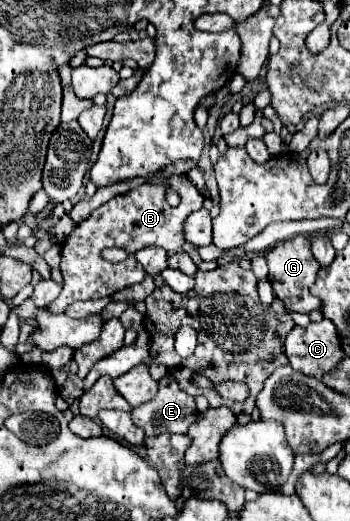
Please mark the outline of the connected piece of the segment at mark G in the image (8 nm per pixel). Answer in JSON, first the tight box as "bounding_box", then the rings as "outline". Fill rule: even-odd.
{"bounding_box":[266,236,320,314],"outline":[[[294,236],[278,246],[274,246],[272,250],[266,252],[266,260],[268,260],[268,266],[270,266],[270,274],[268,274],[268,280],[274,288],[274,294],[278,300],[284,302],[286,310],[288,312],[302,312],[302,314],[308,314],[312,310],[318,310],[320,308],[320,298],[312,296],[310,294],[310,286],[314,284],[316,280],[316,274],[320,270],[320,264],[314,260],[312,252],[310,252],[310,240],[308,236]]]}

